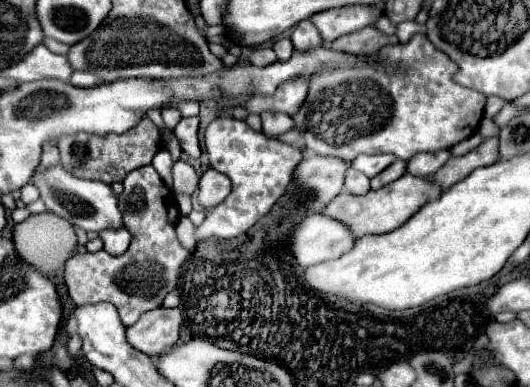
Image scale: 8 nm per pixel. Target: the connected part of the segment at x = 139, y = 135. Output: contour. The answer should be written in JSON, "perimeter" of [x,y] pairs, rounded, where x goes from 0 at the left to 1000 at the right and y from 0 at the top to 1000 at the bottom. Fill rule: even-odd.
{"perimeter":[[[274,302],[255,333],[240,339],[236,349],[183,354],[172,344],[145,344],[134,354],[119,354],[108,380],[115,390],[115,426],[123,432],[123,442],[153,463],[179,463],[209,478],[217,468],[232,468],[243,442],[262,437],[270,426],[285,426],[289,401],[304,385],[300,364],[304,364],[300,333],[285,307]]]}

